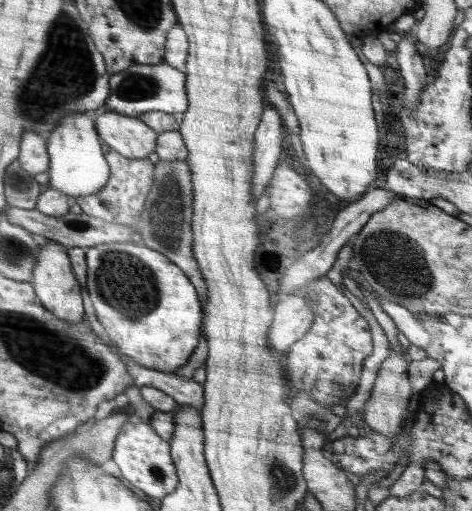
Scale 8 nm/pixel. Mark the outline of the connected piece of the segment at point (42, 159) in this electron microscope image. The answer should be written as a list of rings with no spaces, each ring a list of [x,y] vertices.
[[[28,133],[23,136],[18,161],[22,170],[35,176],[49,171],[50,154],[47,152],[47,139],[38,133]]]

